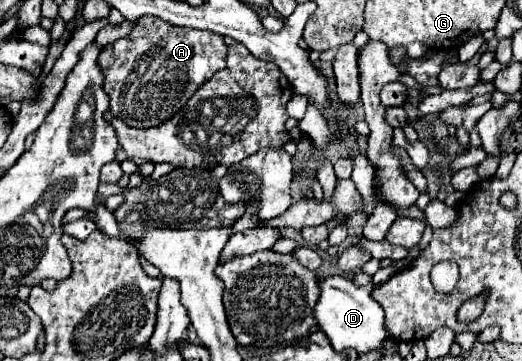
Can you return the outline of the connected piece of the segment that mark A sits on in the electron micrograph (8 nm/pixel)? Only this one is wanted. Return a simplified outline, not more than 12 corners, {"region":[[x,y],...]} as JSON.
{"region":[[141,17],[103,47],[111,113],[157,127],[225,67],[221,35]]}

